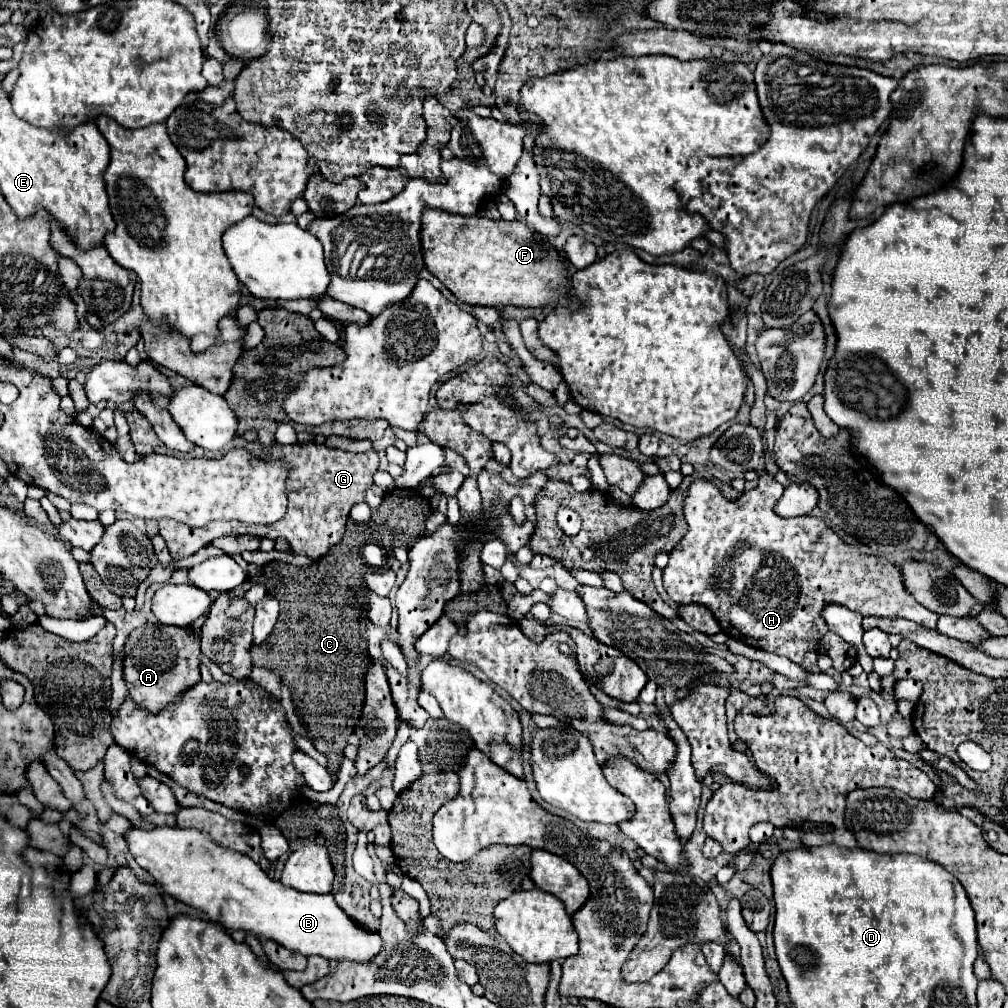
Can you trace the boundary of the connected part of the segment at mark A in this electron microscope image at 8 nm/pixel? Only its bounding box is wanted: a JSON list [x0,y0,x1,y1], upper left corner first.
[124,626,200,712]

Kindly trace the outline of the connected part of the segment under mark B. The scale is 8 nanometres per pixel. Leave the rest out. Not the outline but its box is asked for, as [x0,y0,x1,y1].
[126,826,384,962]

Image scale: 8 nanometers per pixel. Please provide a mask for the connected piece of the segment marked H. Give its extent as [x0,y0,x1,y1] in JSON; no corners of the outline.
[664,474,938,672]

